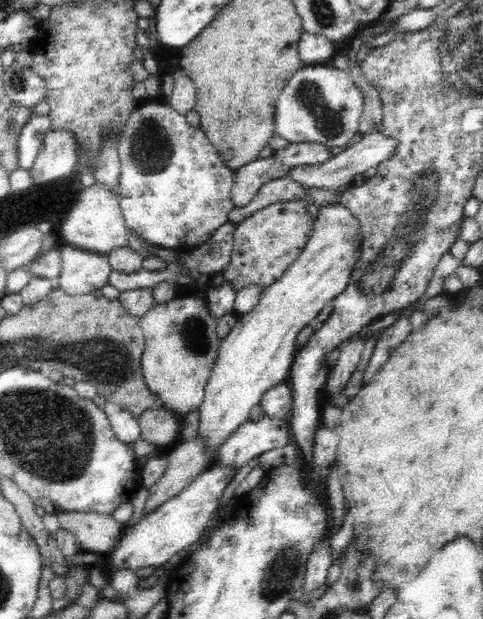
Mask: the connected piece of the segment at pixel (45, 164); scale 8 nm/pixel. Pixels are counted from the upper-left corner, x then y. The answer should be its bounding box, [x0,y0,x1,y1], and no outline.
[31,129,79,185]

